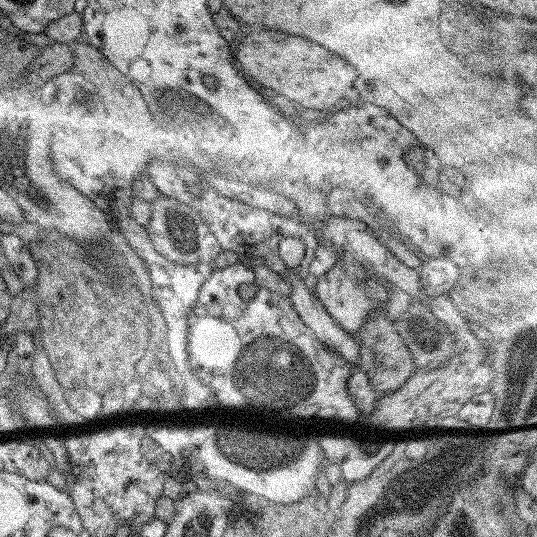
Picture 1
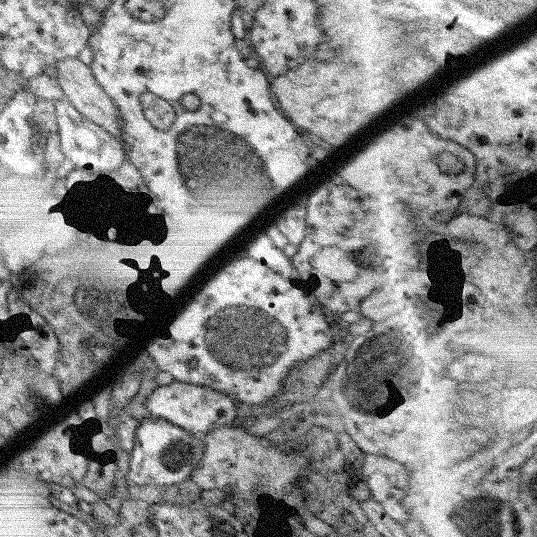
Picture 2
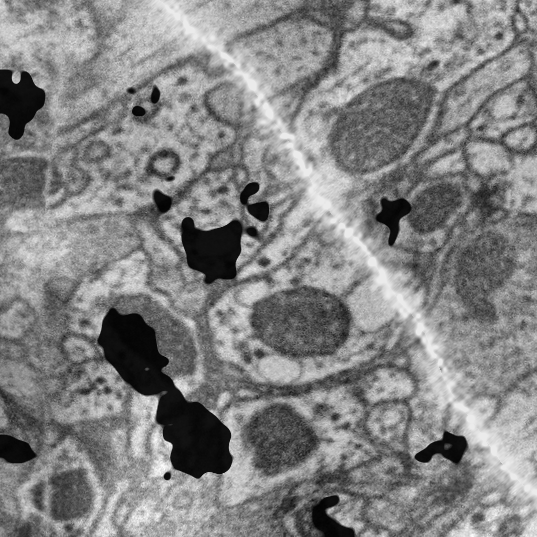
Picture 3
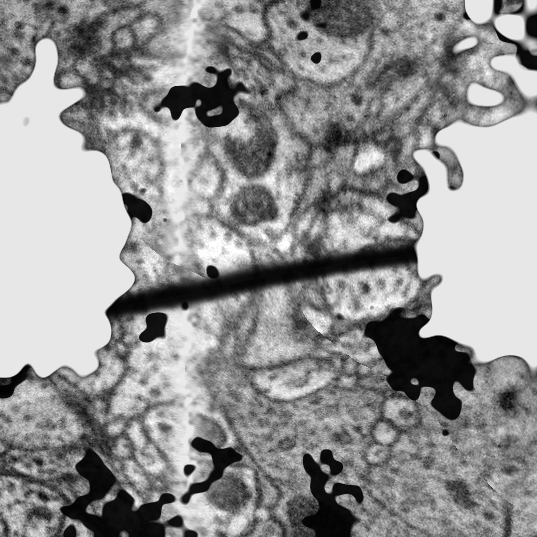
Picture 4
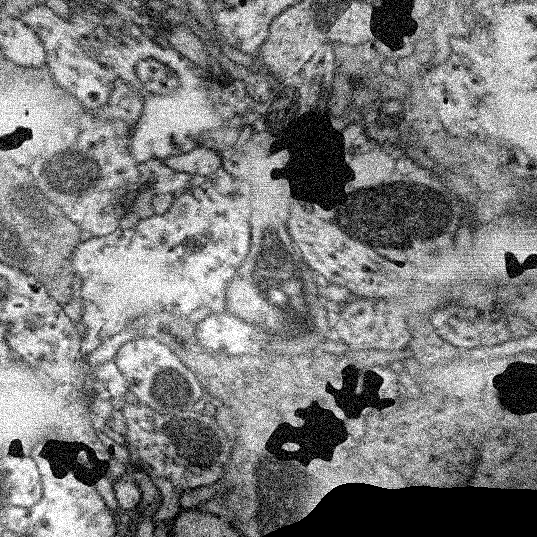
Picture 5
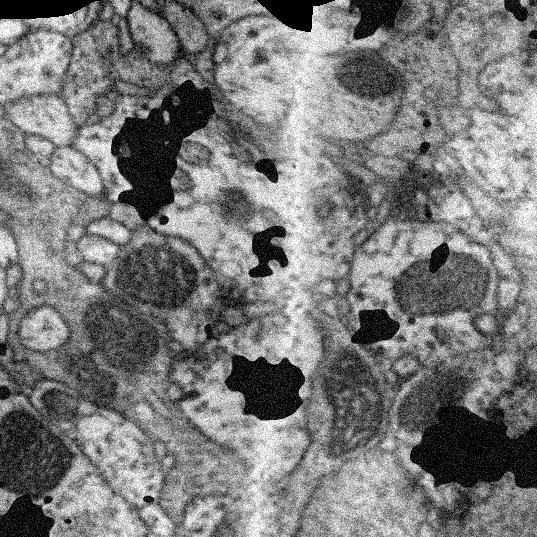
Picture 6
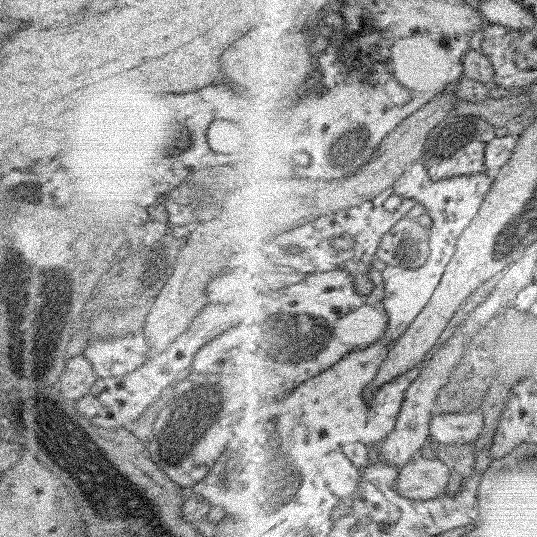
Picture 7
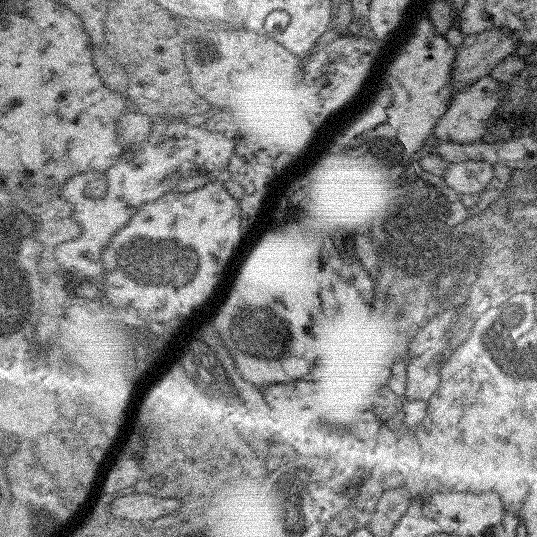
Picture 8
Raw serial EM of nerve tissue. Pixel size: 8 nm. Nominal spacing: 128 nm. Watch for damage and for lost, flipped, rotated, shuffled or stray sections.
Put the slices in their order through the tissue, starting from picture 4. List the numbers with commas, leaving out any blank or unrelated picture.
4, 5, 6, 8, 2, 3, 1, 7

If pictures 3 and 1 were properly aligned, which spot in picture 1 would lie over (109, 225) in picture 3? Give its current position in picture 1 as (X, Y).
(482, 290)

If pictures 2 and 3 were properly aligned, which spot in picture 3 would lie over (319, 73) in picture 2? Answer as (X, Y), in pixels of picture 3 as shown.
(284, 25)

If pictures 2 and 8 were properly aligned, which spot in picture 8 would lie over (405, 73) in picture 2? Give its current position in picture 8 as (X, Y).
(172, 59)

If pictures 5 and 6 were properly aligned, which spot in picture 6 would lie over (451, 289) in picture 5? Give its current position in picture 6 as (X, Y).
(504, 360)

